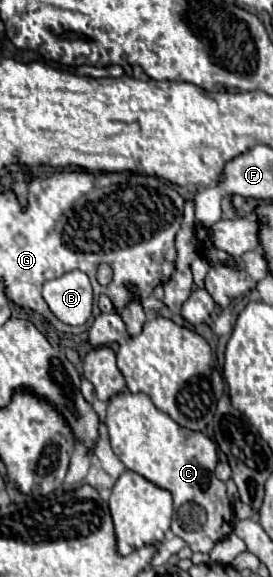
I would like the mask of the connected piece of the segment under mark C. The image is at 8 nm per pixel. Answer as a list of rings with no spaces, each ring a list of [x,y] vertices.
[[[128,390],[108,400],[106,428],[110,434],[112,450],[122,460],[122,464],[128,470],[148,478],[156,486],[170,490],[174,498],[174,510],[188,502],[194,502],[206,510],[204,526],[194,532],[186,532],[178,524],[178,520],[172,520],[172,532],[184,538],[192,552],[210,552],[214,544],[232,530],[232,526],[226,522],[226,518],[232,518],[226,484],[214,474],[218,462],[218,448],[206,434],[184,430],[172,418],[168,418],[168,414],[158,410],[146,394],[132,394]]]

